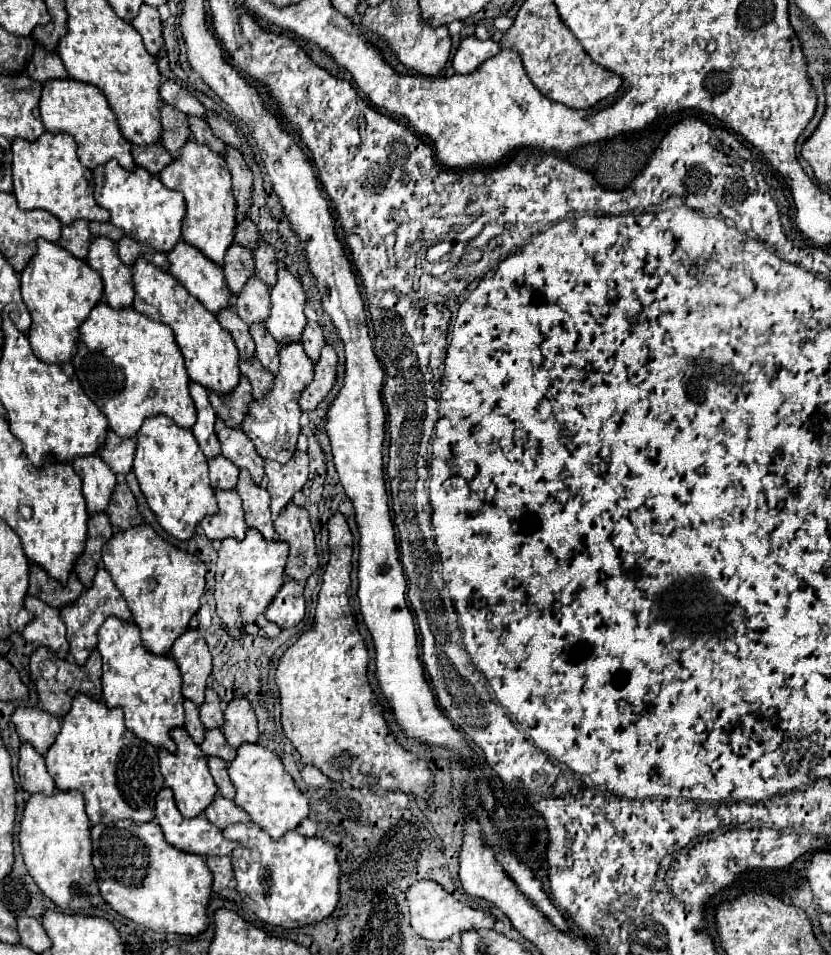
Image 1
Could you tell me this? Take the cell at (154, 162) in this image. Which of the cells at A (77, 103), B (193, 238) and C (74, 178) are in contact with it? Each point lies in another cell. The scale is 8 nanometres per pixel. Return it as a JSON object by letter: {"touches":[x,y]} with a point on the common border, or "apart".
{"A":{"touches":[131,155]},"B":{"touches":[164,166]},"C":"apart"}

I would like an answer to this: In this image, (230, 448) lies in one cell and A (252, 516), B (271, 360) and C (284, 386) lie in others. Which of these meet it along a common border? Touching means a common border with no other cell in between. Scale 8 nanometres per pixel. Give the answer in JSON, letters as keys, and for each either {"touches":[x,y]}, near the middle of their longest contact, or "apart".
{"A":{"touches":[250,476]},"B":"apart","C":{"touches":[252,443]}}

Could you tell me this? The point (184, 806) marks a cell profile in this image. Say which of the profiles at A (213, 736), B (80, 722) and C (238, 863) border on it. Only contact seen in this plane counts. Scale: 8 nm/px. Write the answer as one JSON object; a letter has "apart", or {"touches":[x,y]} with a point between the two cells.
{"A":{"touches":[202,750]},"B":{"touches":[159,767]},"C":"apart"}

